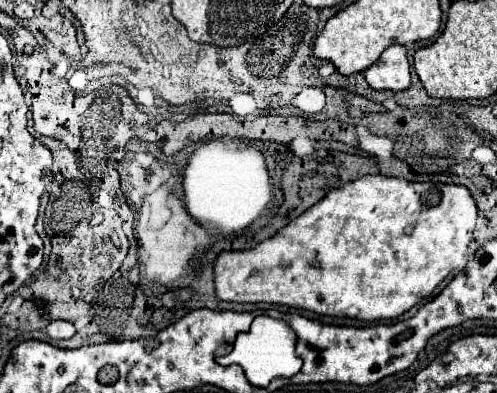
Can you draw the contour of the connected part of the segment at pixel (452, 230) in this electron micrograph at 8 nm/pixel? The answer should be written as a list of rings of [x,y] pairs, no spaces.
[[[366,175],[352,183],[346,183],[342,189],[330,191],[320,203],[310,207],[306,213],[302,213],[298,219],[294,219],[290,225],[280,229],[274,237],[262,241],[254,249],[246,251],[222,251],[218,253],[214,261],[214,287],[216,297],[222,301],[236,301],[236,303],[274,303],[274,305],[288,305],[304,311],[312,311],[316,315],[326,317],[350,317],[360,321],[378,321],[378,319],[396,319],[414,305],[422,303],[432,291],[454,271],[462,269],[462,265],[468,263],[468,243],[472,239],[472,231],[476,225],[476,203],[470,195],[470,191],[462,185],[436,185],[436,183],[412,183],[398,177],[384,177],[384,175]]]

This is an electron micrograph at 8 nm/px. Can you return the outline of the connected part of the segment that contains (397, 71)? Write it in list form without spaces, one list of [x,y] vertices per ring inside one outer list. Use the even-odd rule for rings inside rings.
[[[390,45],[380,59],[364,71],[366,81],[376,91],[404,91],[410,87],[410,65],[406,57],[406,47]]]

